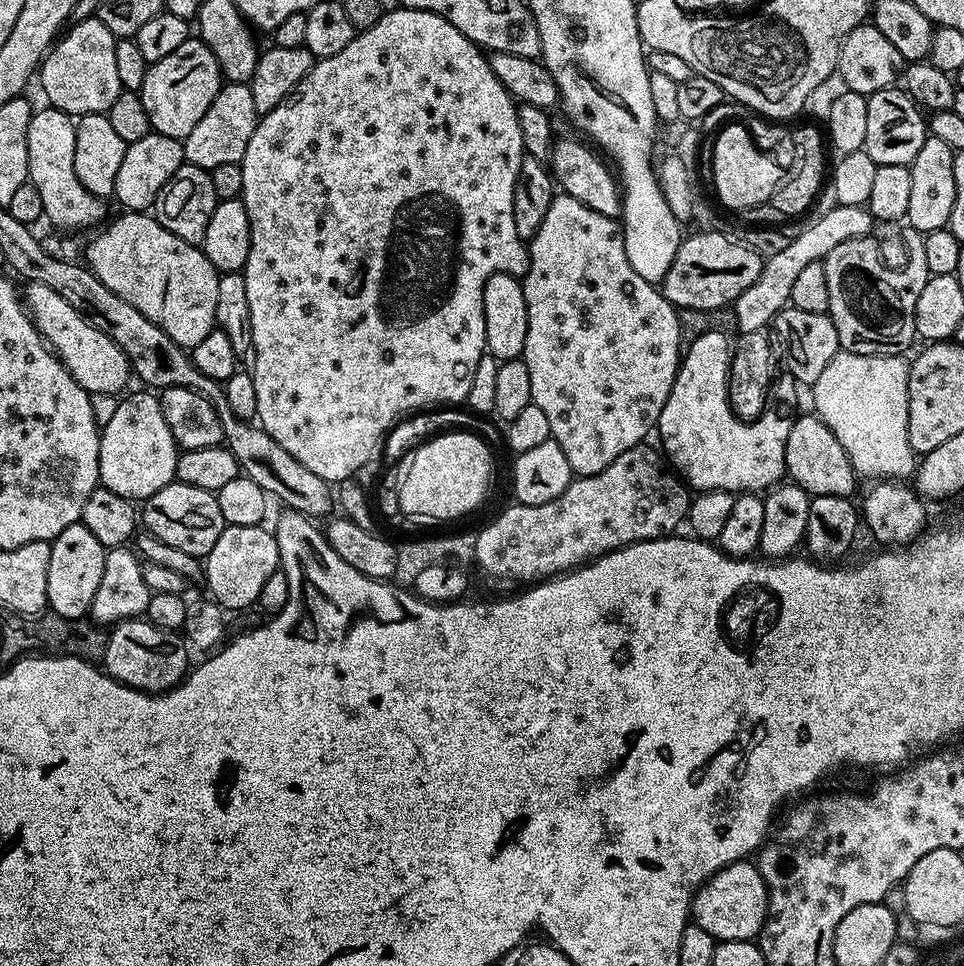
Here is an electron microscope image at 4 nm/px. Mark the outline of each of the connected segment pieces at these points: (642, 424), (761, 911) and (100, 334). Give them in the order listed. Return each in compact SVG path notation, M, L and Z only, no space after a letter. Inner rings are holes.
M563 194L553 195L550 202L550 210L546 210L546 218L542 218L542 226L538 226L538 234L528 244L528 272L523 276L524 293L526 294L526 314L528 325L526 326L526 346L522 357L526 370L530 370L530 390L532 391L532 403L538 405L550 422L552 439L556 441L562 454L566 454L566 462L570 462L573 473L577 477L593 476L618 454L626 454L634 445L645 439L648 431L655 429L660 422L662 406L666 406L670 390L676 381L676 370L682 359L680 347L680 317L677 309L665 298L663 291L658 290L657 285L646 282L634 266L630 266L630 258L626 258L626 246L624 245L624 233L621 225L611 216L598 214L598 210L590 210L590 206L582 206L578 198L570 198Z
M739 860L718 870L693 896L690 916L717 942L755 941L768 916L768 888L764 885L759 867L748 860Z
M31 281L25 288L24 304L33 324L78 386L82 386L92 396L98 393L119 395L132 376L131 364L122 354L121 348L104 331L74 310L60 294L51 290L50 286Z

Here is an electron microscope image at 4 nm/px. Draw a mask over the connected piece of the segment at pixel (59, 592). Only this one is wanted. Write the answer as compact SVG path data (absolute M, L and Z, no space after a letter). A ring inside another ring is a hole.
M83 522L66 526L62 534L51 541L50 570L46 590L48 608L60 616L61 621L80 620L89 615L98 586L102 583L103 567L106 566L107 551L102 542L90 532Z

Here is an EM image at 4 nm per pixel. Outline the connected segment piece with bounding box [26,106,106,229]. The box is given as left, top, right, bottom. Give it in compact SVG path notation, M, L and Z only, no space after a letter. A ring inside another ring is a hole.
M44 106L44 109L33 111L30 118L30 126L26 134L26 148L28 150L28 179L42 194L42 206L44 216L52 224L60 228L92 228L103 225L105 201L99 196L91 196L78 182L74 174L74 142L76 141L76 125L73 117L66 112L59 112L57 108Z

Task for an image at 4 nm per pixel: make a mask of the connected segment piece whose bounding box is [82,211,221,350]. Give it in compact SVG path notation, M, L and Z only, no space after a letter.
M125 211L117 220L109 219L95 233L96 237L84 248L83 263L118 298L130 302L134 310L146 314L181 348L191 350L202 338L206 338L217 327L216 307L218 306L218 282L221 273L206 258L203 247L186 242L156 221L155 215L147 211Z

